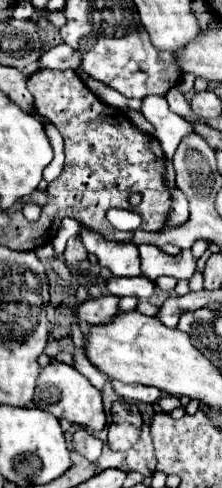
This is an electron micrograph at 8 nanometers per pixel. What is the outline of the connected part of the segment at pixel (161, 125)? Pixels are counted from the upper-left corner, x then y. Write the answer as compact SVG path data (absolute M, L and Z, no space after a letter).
M148 96L142 100L142 114L150 124L154 124L154 136L162 144L166 158L174 156L174 150L182 138L192 132L192 126L186 118L170 112L164 96Z

